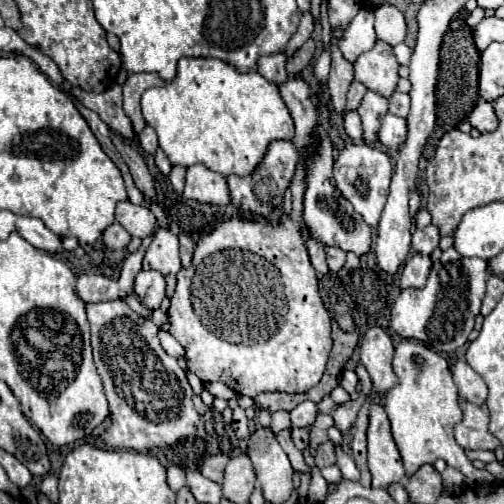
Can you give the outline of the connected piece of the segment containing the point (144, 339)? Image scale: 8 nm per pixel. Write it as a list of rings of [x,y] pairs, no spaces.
[[[122,299],[88,303],[86,313],[92,327],[94,363],[102,377],[114,421],[112,427],[102,433],[104,443],[110,447],[130,447],[136,451],[146,451],[152,447],[174,445],[182,437],[192,435],[200,421],[200,415],[192,405],[192,387],[188,385],[184,369],[178,365],[178,361],[160,347],[158,327],[152,321],[136,315]]]

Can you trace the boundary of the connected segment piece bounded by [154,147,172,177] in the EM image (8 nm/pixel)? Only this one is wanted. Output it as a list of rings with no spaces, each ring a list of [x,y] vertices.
[[[158,147],[154,158],[155,158],[155,163],[159,169],[159,171],[165,177],[168,177],[171,172],[172,165],[168,159],[168,157],[166,156],[166,154],[163,152],[163,150],[160,147]]]

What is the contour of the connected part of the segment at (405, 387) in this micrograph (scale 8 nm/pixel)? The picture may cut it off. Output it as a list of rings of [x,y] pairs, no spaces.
[[[402,339],[396,347],[392,367],[398,377],[398,385],[386,393],[384,409],[392,423],[392,435],[402,455],[406,477],[412,477],[424,463],[444,459],[450,467],[460,469],[472,483],[494,483],[492,473],[472,467],[464,449],[454,439],[454,425],[460,423],[462,409],[458,405],[458,389],[452,381],[448,361],[420,341]]]

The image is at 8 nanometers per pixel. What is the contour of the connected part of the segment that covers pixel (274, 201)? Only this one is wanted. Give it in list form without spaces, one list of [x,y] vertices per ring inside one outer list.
[[[272,141],[268,151],[266,151],[266,157],[250,175],[246,175],[246,177],[228,175],[228,187],[230,187],[232,203],[240,211],[250,211],[250,213],[256,213],[256,215],[270,219],[270,209],[282,203],[282,195],[294,177],[294,169],[296,169],[298,159],[300,159],[300,155],[298,155],[292,141]]]

